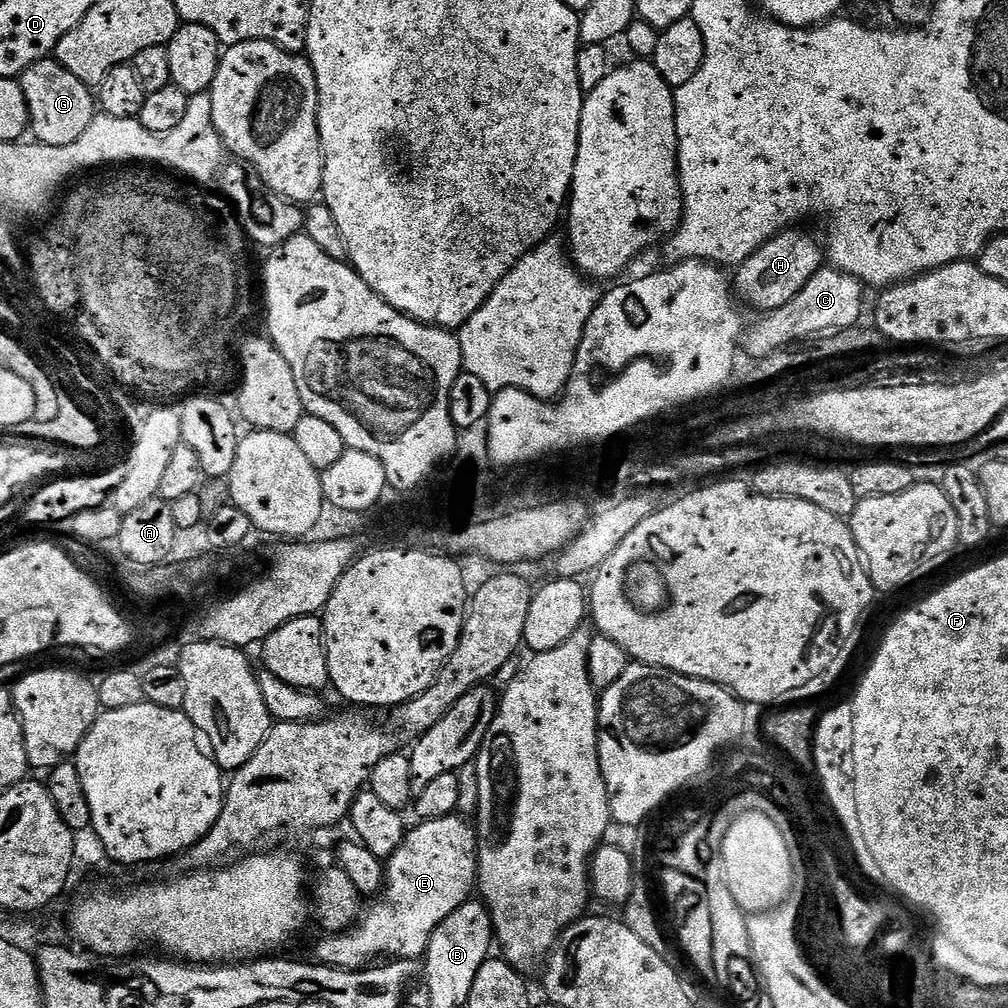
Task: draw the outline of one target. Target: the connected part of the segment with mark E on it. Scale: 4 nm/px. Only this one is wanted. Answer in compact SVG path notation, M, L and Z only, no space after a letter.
M453 814L437 820L425 820L417 823L417 828L407 829L402 846L393 856L386 861L384 873L384 886L378 895L367 905L366 911L361 915L358 923L335 934L325 935L324 940L316 944L315 959L322 964L329 964L335 968L354 968L357 970L365 967L367 960L379 961L381 958L395 958L396 960L411 960L423 957L428 948L434 930L458 906L462 906L473 895L476 883L476 829L468 824L463 815Z

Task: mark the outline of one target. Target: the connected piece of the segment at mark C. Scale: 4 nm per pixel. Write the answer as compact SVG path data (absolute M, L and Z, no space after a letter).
M825 266L819 272L814 274L814 278L810 278L810 282L806 282L806 286L802 286L802 290L790 302L786 302L786 306L782 306L778 310L767 313L758 324L747 329L746 335L742 340L742 348L752 355L753 361L766 358L770 354L774 354L780 348L786 348L790 344L803 342L809 338L815 338L821 334L837 332L840 328L855 328L861 323L860 315L864 312L864 292L865 285L859 280L848 276L844 272L840 272L837 268Z

